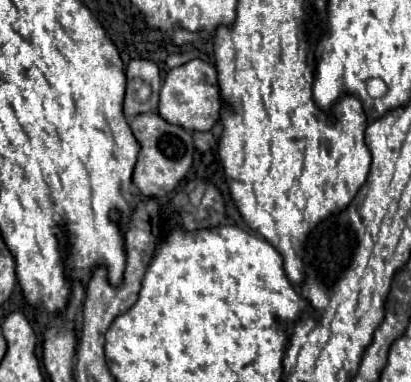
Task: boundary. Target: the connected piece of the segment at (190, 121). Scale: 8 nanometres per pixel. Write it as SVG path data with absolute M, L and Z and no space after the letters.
M195 58L167 72L161 88L159 110L157 110L159 116L163 116L167 122L183 126L185 130L211 130L223 108L225 108L225 102L221 100L221 94L219 94L213 64L201 58Z

